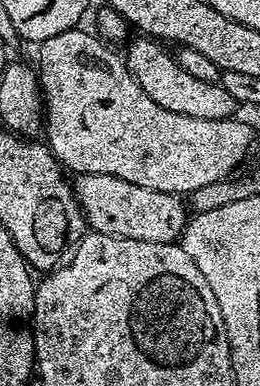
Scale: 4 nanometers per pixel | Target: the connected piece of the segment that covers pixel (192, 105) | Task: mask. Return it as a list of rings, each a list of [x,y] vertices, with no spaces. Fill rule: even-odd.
[[[134,37],[125,44],[124,58],[128,73],[160,105],[160,109],[169,109],[172,113],[184,113],[184,117],[204,117],[204,121],[216,121],[217,119],[228,119],[235,114],[236,102],[232,96],[225,92],[220,83],[209,83],[208,81],[196,81],[188,69],[178,64],[177,58],[165,51],[157,39],[149,37]]]

